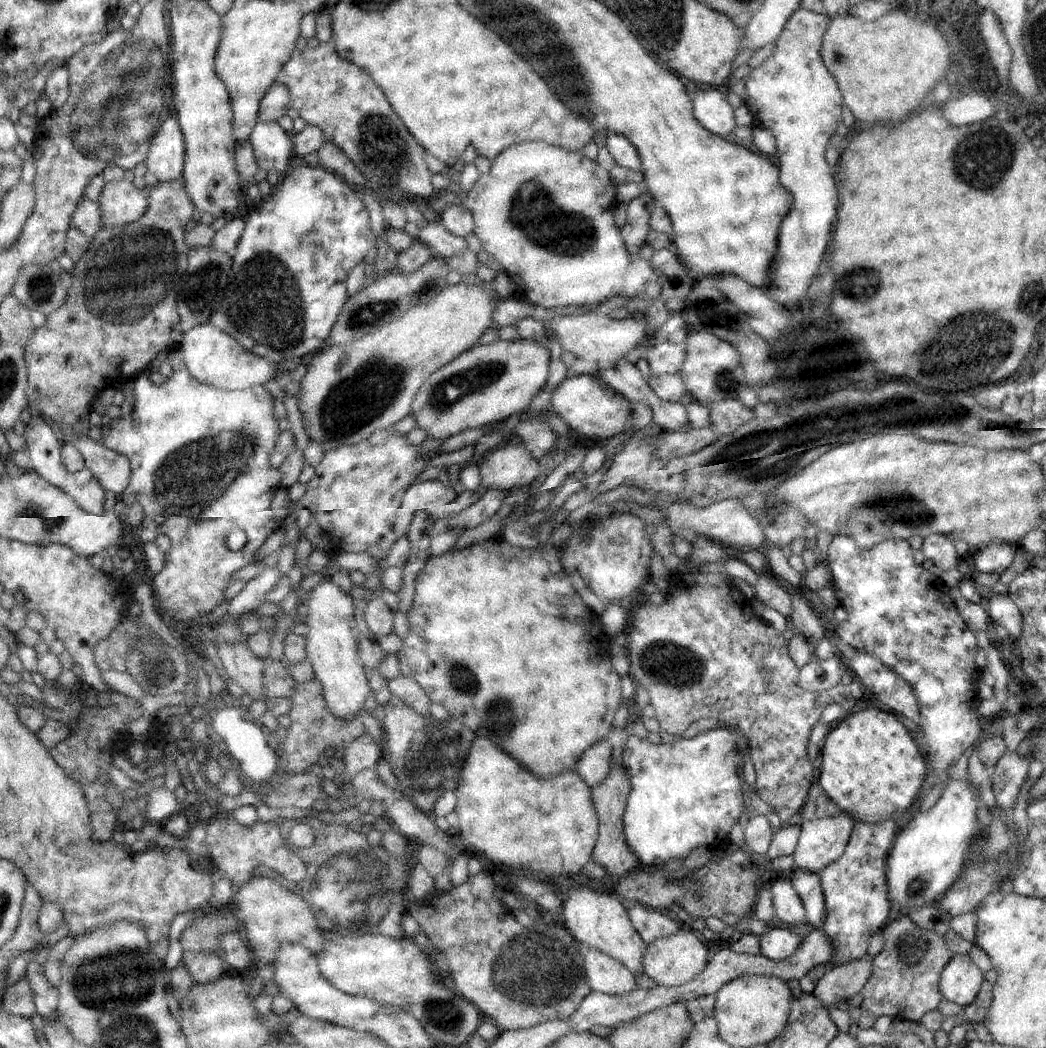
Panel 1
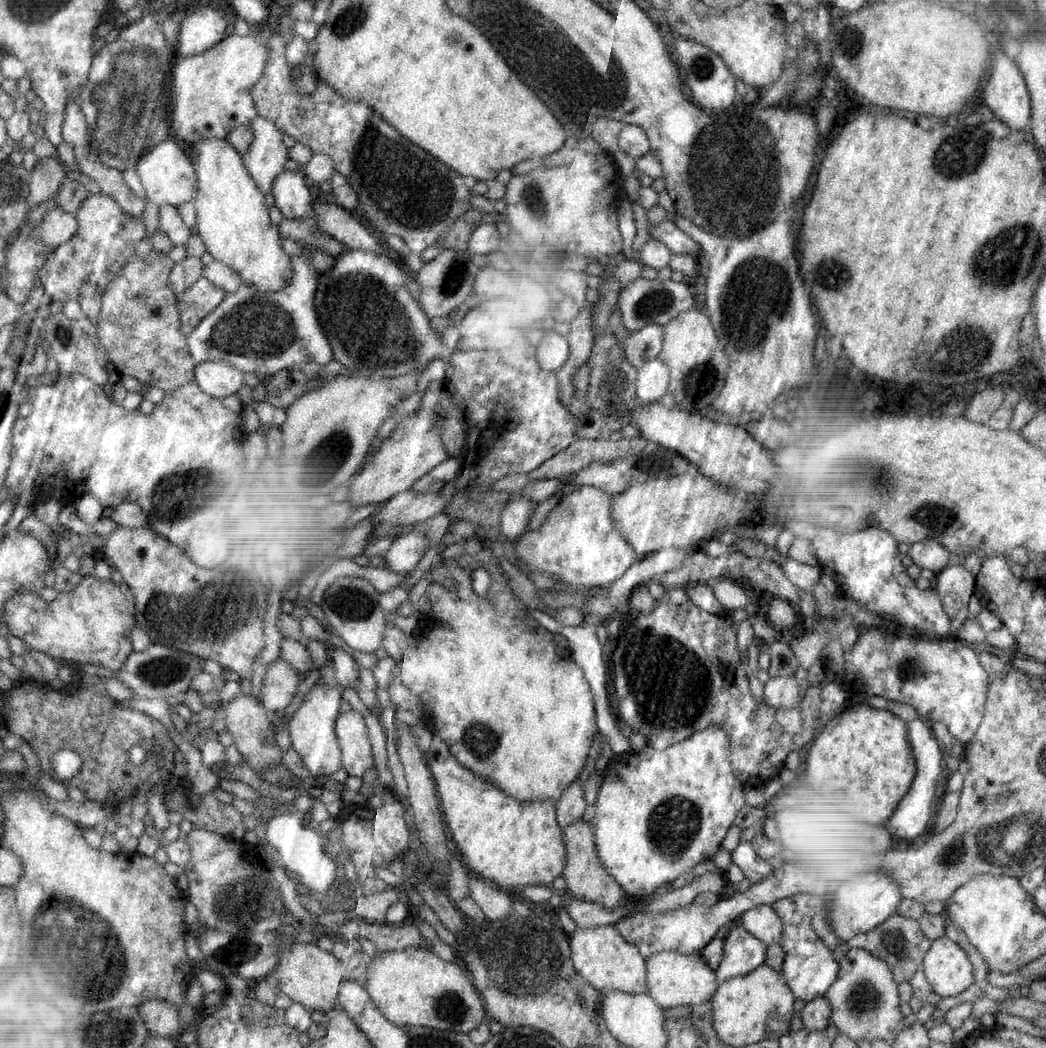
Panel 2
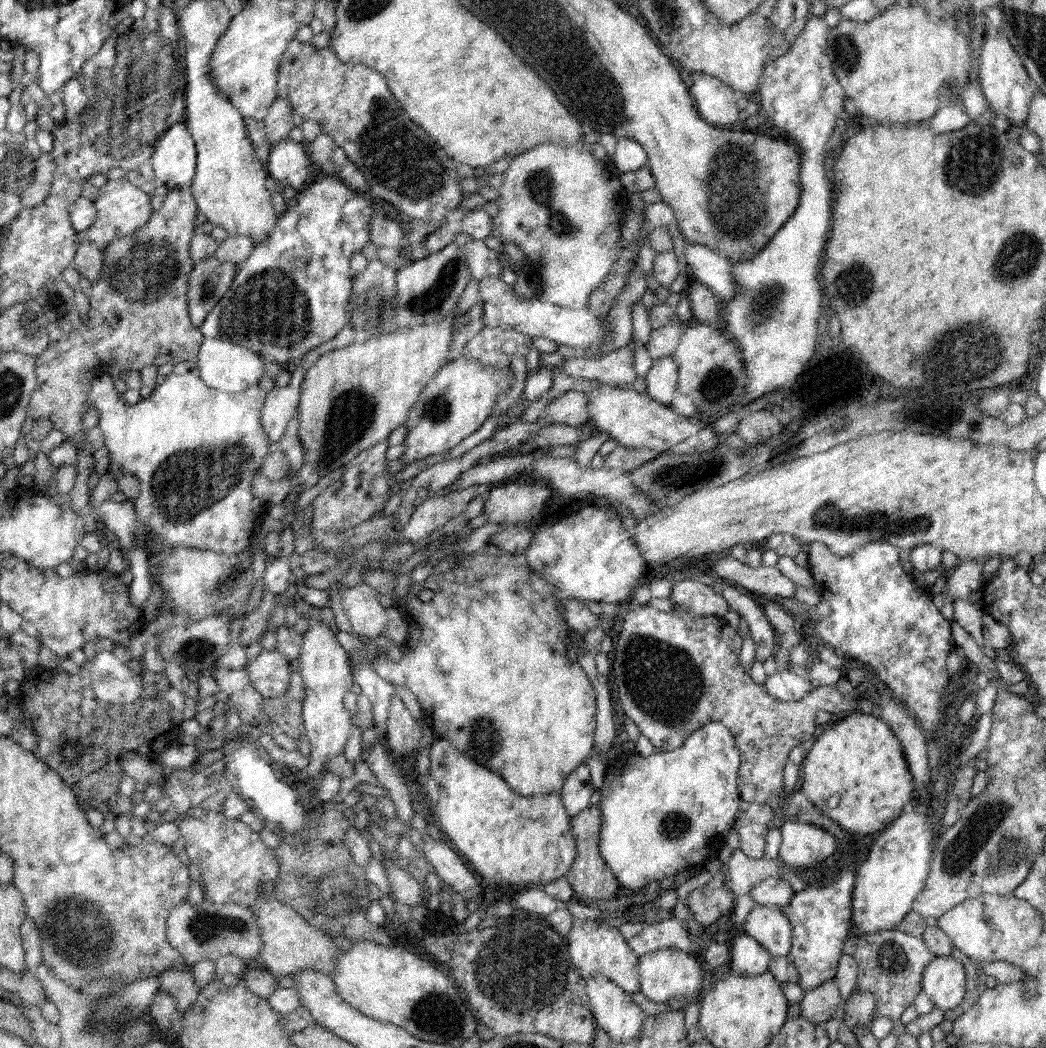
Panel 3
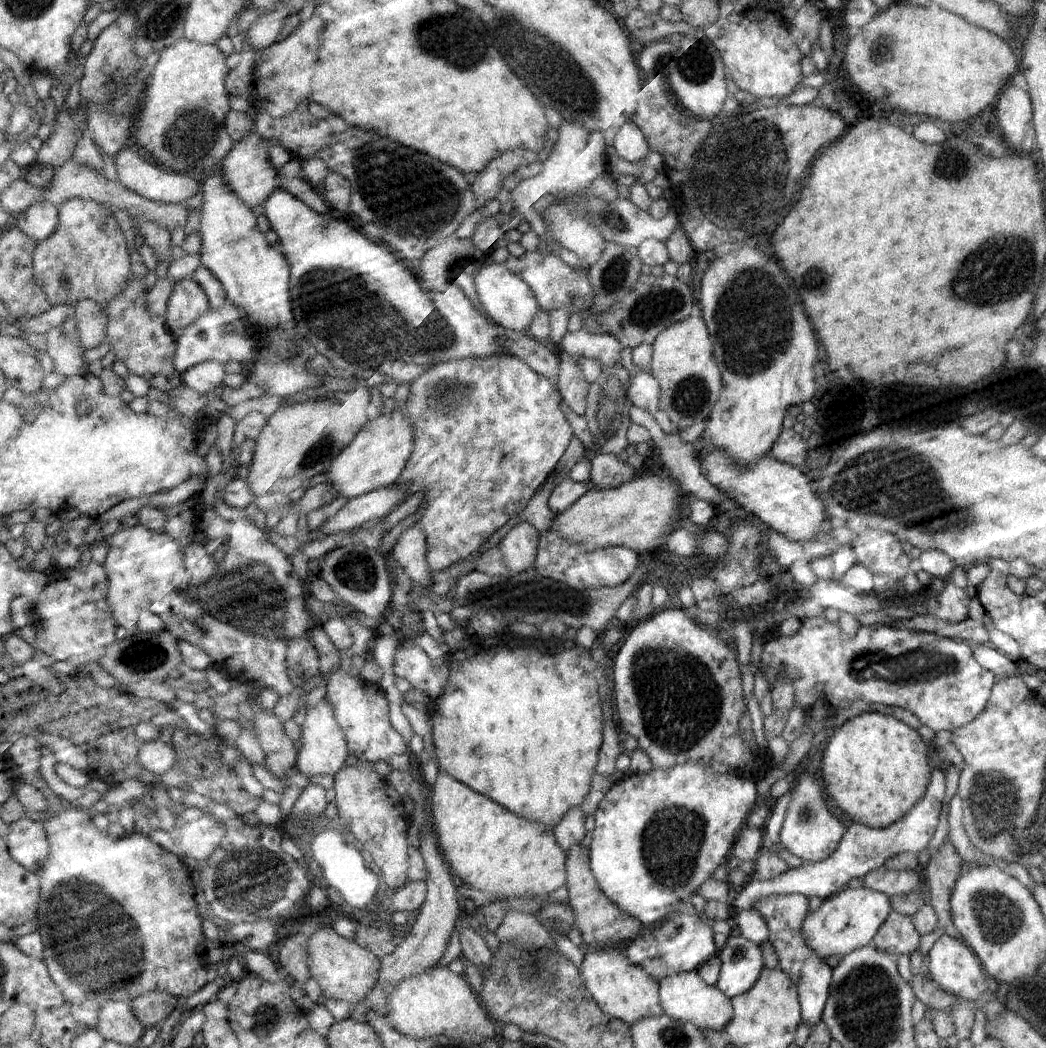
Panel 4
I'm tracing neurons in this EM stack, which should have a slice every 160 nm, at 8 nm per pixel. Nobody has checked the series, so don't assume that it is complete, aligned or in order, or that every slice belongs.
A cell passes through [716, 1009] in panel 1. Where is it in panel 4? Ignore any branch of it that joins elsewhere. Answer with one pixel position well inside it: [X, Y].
[765, 1021]

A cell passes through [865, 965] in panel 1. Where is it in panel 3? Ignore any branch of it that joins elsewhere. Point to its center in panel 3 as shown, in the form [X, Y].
[818, 1006]

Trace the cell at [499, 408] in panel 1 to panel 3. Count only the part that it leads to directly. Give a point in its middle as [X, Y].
[455, 404]

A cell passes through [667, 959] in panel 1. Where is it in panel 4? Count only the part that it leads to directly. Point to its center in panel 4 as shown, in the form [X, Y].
[684, 996]

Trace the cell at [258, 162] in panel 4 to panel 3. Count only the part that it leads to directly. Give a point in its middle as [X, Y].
[278, 126]

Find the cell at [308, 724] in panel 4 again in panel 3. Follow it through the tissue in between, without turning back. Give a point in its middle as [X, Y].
[324, 663]

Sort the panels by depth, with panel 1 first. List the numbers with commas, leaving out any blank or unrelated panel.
1, 3, 2, 4

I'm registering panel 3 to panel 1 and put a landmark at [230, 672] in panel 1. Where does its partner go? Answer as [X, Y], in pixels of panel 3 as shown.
[218, 673]

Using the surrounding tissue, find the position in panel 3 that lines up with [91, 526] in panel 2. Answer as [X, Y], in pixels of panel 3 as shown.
[95, 513]

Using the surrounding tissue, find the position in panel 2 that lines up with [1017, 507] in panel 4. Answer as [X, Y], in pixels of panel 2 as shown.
[1011, 504]

